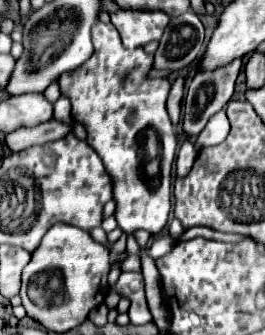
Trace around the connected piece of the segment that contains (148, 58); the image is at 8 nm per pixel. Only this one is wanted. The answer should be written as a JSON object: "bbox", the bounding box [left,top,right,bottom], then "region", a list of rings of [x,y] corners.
{"bbox":[58,24,178,234],"region":[[[94,24],[92,28],[92,42],[94,42],[94,54],[90,60],[86,60],[86,64],[82,64],[80,68],[72,70],[72,72],[64,72],[60,78],[58,78],[58,84],[60,84],[60,92],[62,96],[66,96],[72,104],[72,118],[76,122],[80,122],[84,128],[86,128],[86,142],[100,154],[100,158],[104,160],[104,166],[108,170],[108,174],[114,178],[114,200],[116,200],[116,220],[118,220],[118,226],[122,228],[122,232],[126,234],[134,234],[136,230],[146,230],[150,234],[158,234],[166,224],[168,224],[168,214],[170,214],[170,194],[172,194],[172,184],[170,184],[170,172],[172,172],[172,164],[174,164],[174,158],[176,158],[176,146],[178,146],[178,138],[176,138],[176,132],[174,132],[174,126],[168,118],[168,112],[166,112],[166,96],[168,96],[168,90],[170,90],[170,82],[166,78],[150,78],[148,72],[152,70],[152,64],[154,64],[154,56],[152,54],[146,54],[144,48],[124,48],[122,42],[120,42],[120,36],[118,36],[118,30],[112,26],[112,24]]]}

